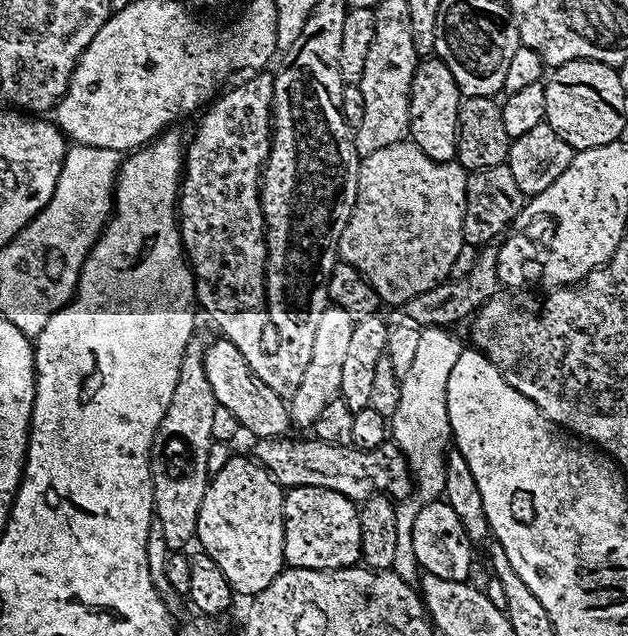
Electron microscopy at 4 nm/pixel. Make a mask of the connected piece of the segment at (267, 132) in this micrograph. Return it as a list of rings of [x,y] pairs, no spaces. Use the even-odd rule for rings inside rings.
[[[270,71],[251,77],[254,77],[251,81],[228,90],[226,94],[223,92],[201,114],[202,122],[184,149],[184,167],[179,165],[176,169],[174,202],[168,203],[168,215],[174,217],[176,257],[188,258],[194,274],[197,304],[201,308],[203,305],[216,317],[221,334],[242,352],[253,373],[283,400],[289,401],[303,381],[300,367],[271,357],[270,350],[264,347],[264,333],[270,327],[271,314],[266,297],[266,221],[262,213],[260,178],[271,147],[276,81]]]

